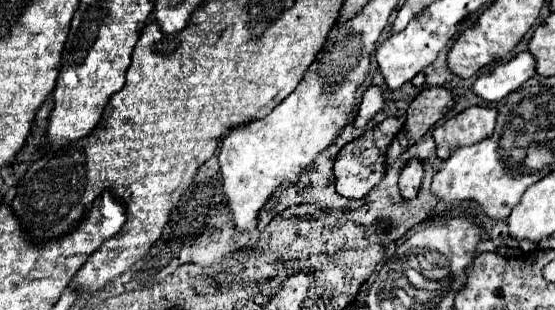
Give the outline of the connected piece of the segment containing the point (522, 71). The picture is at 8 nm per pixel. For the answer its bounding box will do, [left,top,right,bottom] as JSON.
[473,52,535,102]

